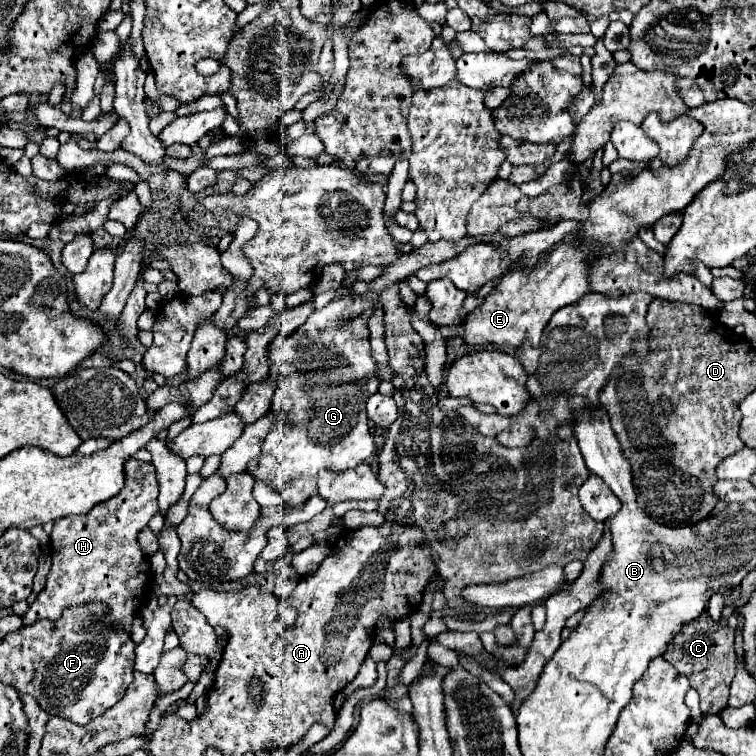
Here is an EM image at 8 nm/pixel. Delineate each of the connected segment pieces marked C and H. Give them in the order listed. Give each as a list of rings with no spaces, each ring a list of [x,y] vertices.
[[[702,612],[696,620],[686,622],[680,628],[678,636],[674,636],[668,644],[664,658],[690,680],[690,688],[700,696],[700,710],[704,714],[720,714],[726,708],[736,666],[734,630],[730,626],[722,626],[720,622],[714,622],[708,612]]]
[[[128,460],[124,464],[124,488],[110,500],[96,504],[88,514],[78,516],[66,516],[54,522],[54,530],[50,534],[52,540],[52,568],[48,572],[46,588],[38,594],[34,604],[28,608],[28,612],[22,616],[24,624],[32,624],[38,620],[56,620],[60,618],[60,612],[66,606],[72,604],[90,604],[90,602],[106,602],[108,614],[102,616],[102,620],[108,622],[120,622],[126,630],[132,628],[134,612],[142,606],[144,598],[150,596],[152,588],[152,570],[150,562],[140,550],[140,544],[136,540],[138,532],[148,526],[150,518],[158,512],[158,482],[154,474],[152,464],[140,464],[138,460]]]

